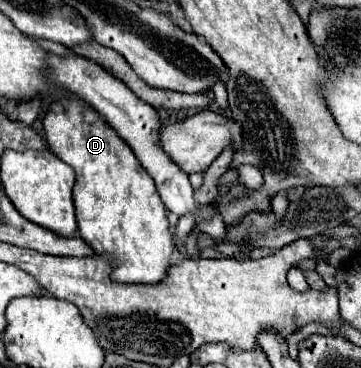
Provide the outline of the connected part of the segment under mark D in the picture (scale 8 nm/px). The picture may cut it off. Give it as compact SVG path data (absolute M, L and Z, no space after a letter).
M61 97L53 101L43 119L43 129L49 151L77 173L73 203L79 235L99 255L119 261L111 279L141 285L159 283L171 263L175 245L171 241L167 209L131 147L83 99Z

